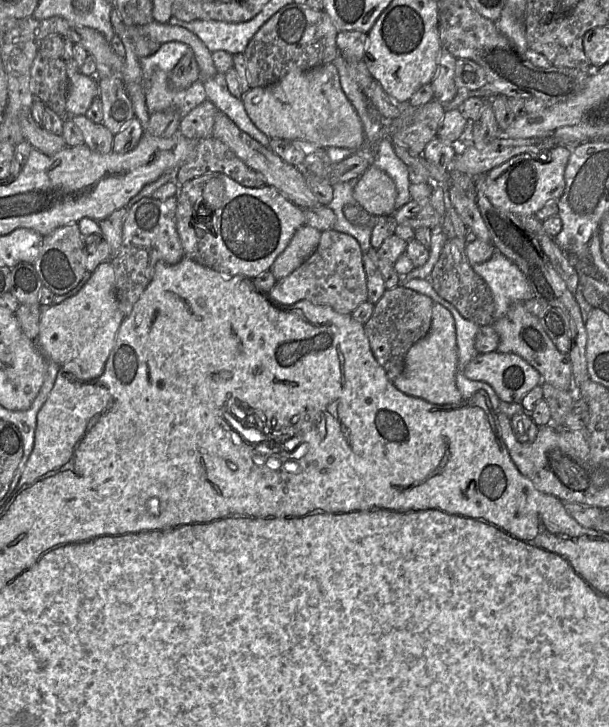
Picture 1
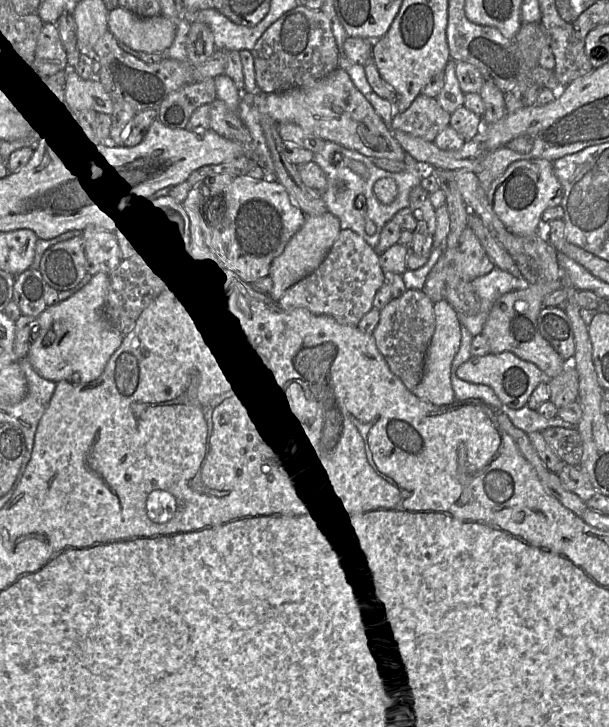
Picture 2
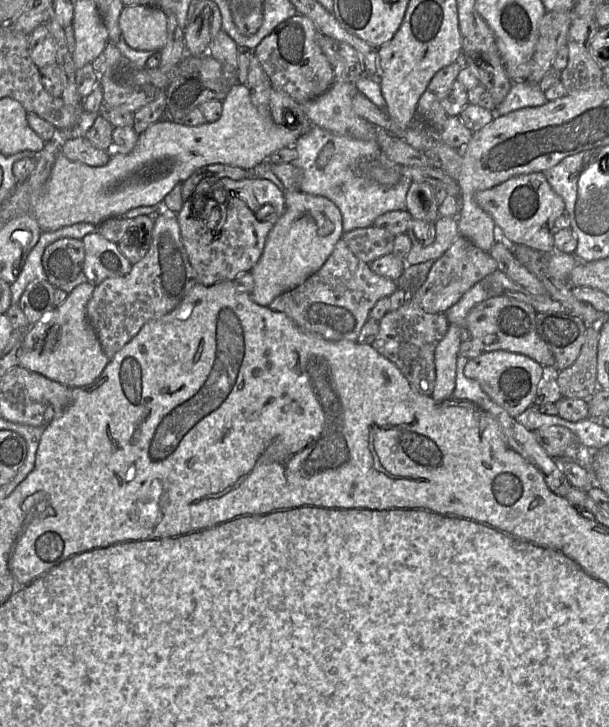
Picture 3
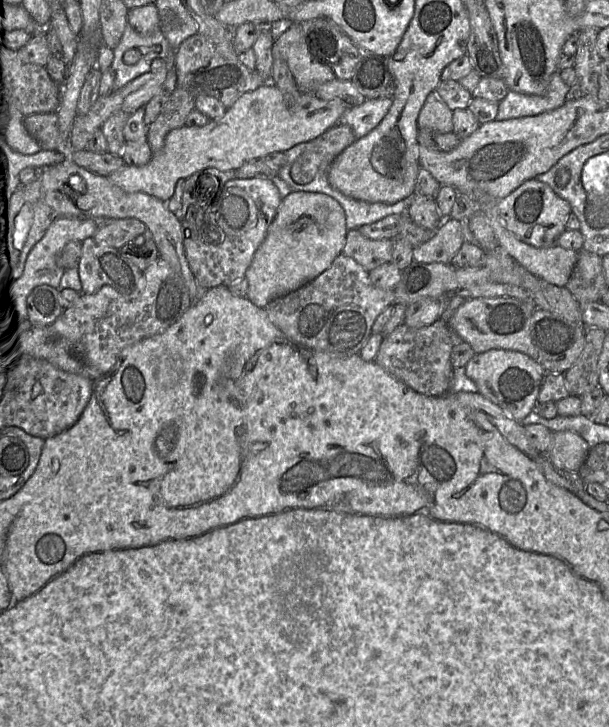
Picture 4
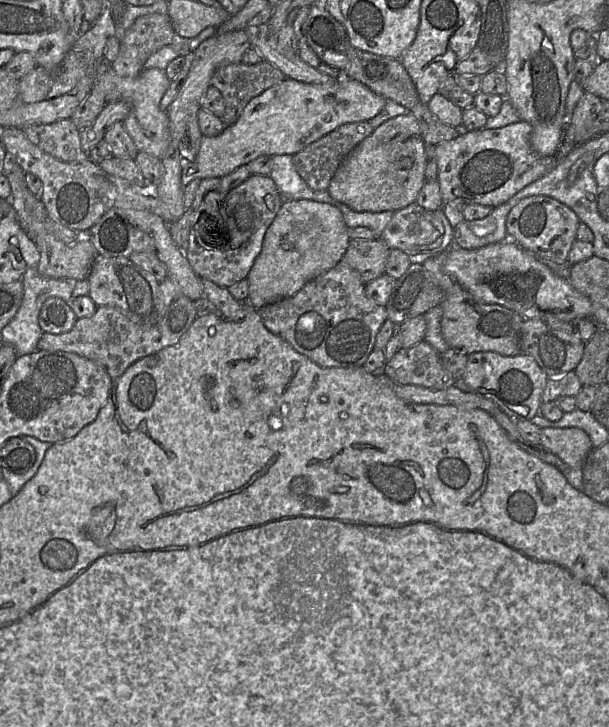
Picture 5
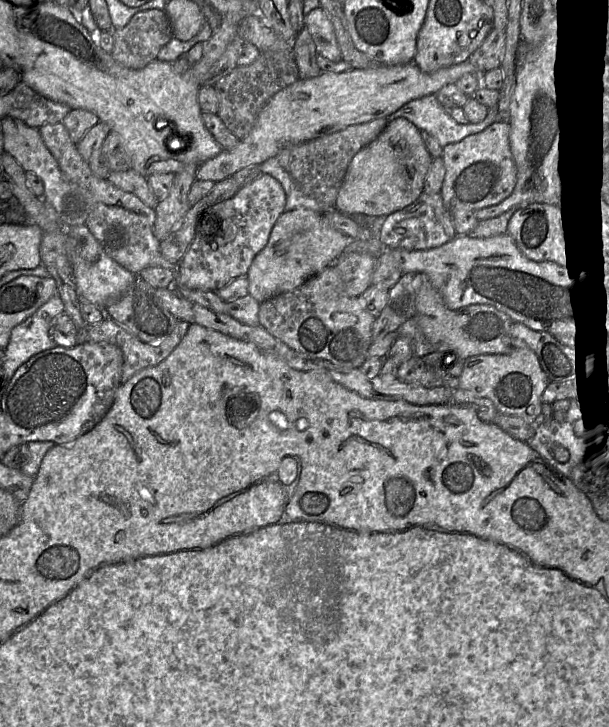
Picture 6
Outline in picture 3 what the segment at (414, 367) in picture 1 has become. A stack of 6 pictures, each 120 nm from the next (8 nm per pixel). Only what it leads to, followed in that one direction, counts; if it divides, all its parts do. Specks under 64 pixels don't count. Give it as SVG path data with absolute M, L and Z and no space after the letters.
M449 324L446 335L438 343L434 353L436 379L431 394L434 400L453 397L456 385L456 363L462 342L463 329Z

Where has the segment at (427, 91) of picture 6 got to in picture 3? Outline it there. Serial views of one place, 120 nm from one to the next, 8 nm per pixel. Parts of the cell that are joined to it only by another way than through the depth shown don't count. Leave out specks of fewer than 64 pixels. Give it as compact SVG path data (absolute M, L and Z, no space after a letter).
M237 84L233 86L226 98L222 101L222 107L222 115L217 122L211 124L205 123L197 127L186 127L182 124L172 123L166 120L159 120L139 135L137 144L130 153L121 154L117 152L110 152L110 159L108 163L101 167L90 167L82 163L71 162L64 155L59 153L52 167L50 177L45 184L43 193L38 202L31 209L31 213L37 220L42 232L55 231L62 227L78 223L90 223L99 226L101 223L110 218L122 216L126 212L139 207L151 207L158 205L162 209L162 203L165 196L170 193L177 184L182 183L188 179L197 169L208 165L224 164L251 171L258 164L268 161L268 158L276 151L285 147L295 147L296 142L301 137L300 126L297 126L296 124L290 124L290 126L287 128L285 126L276 124L271 116L270 107L259 106L257 108L254 106L251 101L250 91L246 85Z

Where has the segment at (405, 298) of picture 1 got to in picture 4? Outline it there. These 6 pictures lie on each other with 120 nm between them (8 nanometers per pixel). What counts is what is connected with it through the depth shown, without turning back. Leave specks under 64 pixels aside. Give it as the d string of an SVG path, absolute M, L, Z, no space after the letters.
M440 318L419 329L402 324L383 337L374 361L414 391L428 396L442 396L449 391L453 376L450 331L448 323Z

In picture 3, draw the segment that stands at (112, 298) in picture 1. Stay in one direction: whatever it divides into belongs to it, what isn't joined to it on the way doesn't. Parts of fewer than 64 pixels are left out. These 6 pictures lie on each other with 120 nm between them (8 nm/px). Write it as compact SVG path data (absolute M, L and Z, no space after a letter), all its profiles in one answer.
M87 281L77 286L45 320L28 328L18 350L19 366L69 388L90 385L100 376L110 359L86 316L86 305L94 290L95 286Z

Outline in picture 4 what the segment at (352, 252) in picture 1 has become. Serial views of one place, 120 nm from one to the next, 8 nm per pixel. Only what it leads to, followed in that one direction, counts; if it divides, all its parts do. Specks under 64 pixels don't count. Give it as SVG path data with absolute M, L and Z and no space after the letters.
M339 254L331 266L306 285L268 303L264 309L270 321L289 339L308 349L327 352L339 357L359 354L372 334L372 325L377 316L389 305L394 304L394 290L375 287L369 272L352 258Z

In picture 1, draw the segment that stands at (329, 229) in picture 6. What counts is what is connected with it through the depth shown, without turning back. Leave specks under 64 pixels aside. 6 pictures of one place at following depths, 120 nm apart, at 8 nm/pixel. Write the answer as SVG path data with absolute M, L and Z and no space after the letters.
M307 224L295 232L288 246L269 269L277 281L287 277L313 254L319 244L321 233Z

